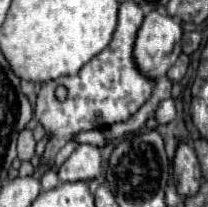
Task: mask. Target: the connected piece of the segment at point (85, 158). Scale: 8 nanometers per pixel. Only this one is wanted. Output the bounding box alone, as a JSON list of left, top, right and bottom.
[59,144,101,182]

